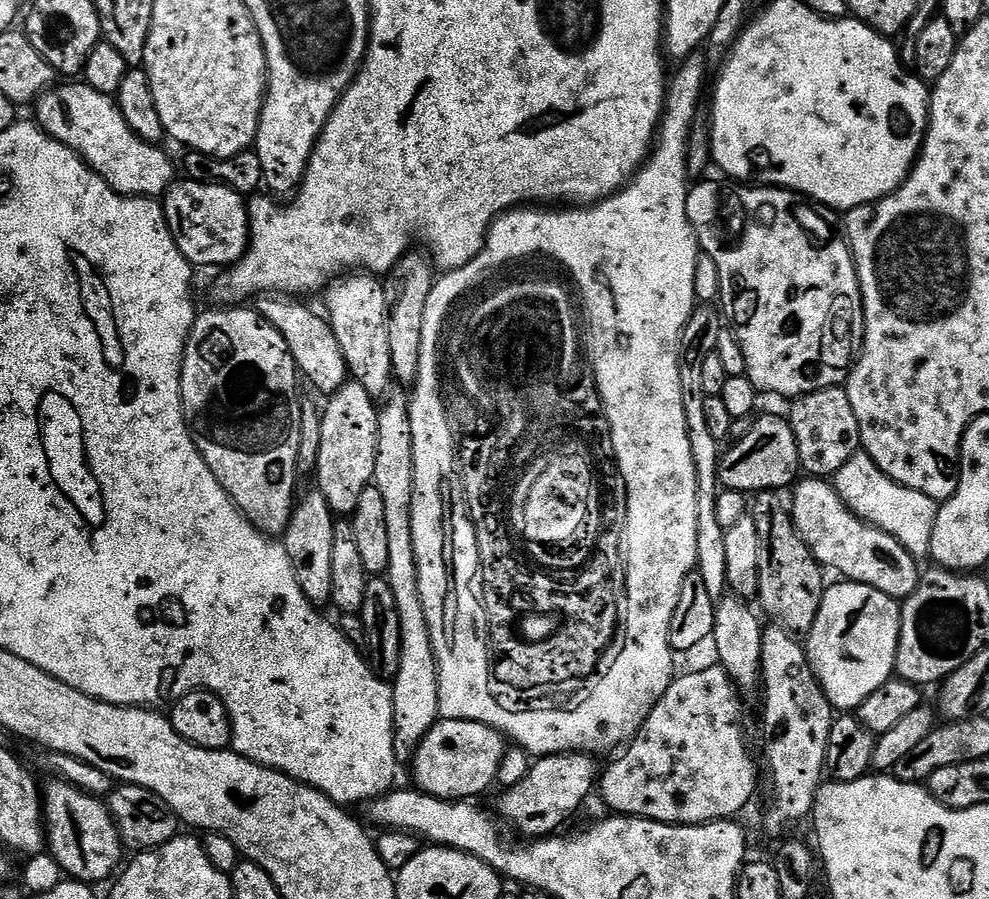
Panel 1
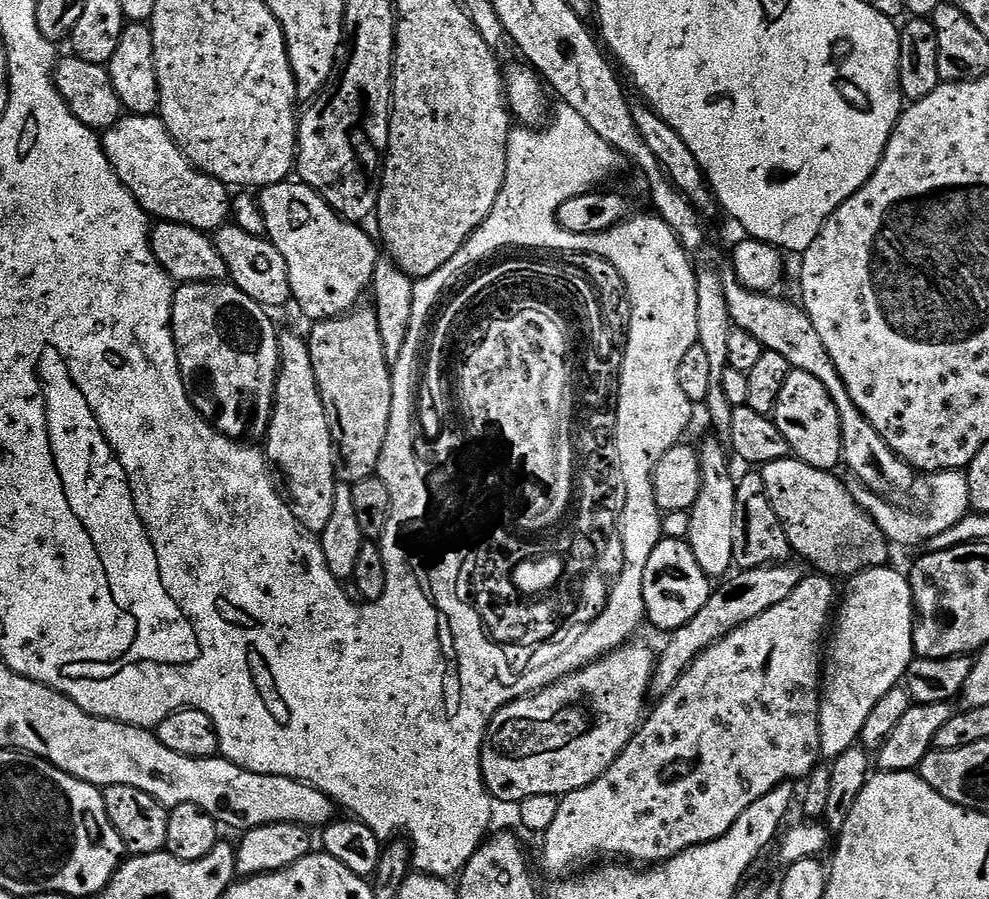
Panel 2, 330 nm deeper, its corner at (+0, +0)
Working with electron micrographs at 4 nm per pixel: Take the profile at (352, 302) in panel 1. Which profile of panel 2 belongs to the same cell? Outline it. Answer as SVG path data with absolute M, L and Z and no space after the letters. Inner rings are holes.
M292 183L271 184L259 189L258 199L260 209L266 218L267 239L279 250L282 258L286 258L286 270L290 274L290 290L294 304L309 316L309 321L333 320L336 316L353 311L363 301L360 299L363 298L364 291L372 288L376 264L382 256L381 253L376 253L377 241L375 239L372 241L363 232L365 229L361 225L343 220L321 198L320 193L314 191L308 184Z

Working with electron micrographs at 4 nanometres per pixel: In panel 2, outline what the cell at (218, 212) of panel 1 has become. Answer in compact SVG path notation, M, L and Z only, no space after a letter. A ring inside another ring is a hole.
M229 222L214 233L216 249L222 254L222 262L226 262L231 283L242 289L254 302L263 308L275 310L292 300L290 290L290 274L286 270L286 258L282 258L279 250L272 245L271 240L263 236L246 234L246 230L237 228Z

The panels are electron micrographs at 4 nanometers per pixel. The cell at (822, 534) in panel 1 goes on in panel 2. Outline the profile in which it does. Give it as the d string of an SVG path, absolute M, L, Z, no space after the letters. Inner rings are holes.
M789 458L763 465L762 475L768 501L790 538L793 553L805 556L817 573L851 578L866 568L883 568L889 563L890 542L836 474Z

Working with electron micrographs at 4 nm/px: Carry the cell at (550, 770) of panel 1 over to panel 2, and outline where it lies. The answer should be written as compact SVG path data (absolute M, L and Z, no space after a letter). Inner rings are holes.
M792 562L774 564L771 568L740 570L729 575L721 583L725 584L721 588L719 585L713 591L706 606L702 606L702 610L698 610L698 614L694 614L694 618L690 618L690 622L686 622L686 626L677 628L675 632L671 633L667 637L668 645L662 650L659 649L656 657L656 670L652 674L651 695L661 698L670 690L674 690L678 678L682 678L682 674L686 674L688 667L706 649L714 646L722 638L726 638L734 630L738 630L746 622L758 618L758 614L778 606L778 602L786 602L786 598L790 598L790 594L794 594L801 579L802 572L799 572Z

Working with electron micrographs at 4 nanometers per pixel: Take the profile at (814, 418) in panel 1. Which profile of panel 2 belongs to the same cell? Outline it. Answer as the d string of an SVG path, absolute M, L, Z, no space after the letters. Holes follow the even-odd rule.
M795 370L790 372L782 392L778 394L774 419L795 459L823 472L832 472L836 467L841 467L842 422L838 418L838 406L834 406L826 386L822 386L814 374Z

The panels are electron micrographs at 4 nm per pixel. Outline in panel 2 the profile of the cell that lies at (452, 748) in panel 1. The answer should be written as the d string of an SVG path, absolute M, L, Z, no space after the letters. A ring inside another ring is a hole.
M629 642L601 660L595 660L553 684L546 684L496 712L496 717L488 723L488 735L484 738L480 755L484 785L493 801L500 803L501 800L504 804L516 806L521 800L538 794L561 797L590 786L590 782L597 780L616 761L645 719L644 699L649 699L652 674L656 670L657 653L636 643Z

